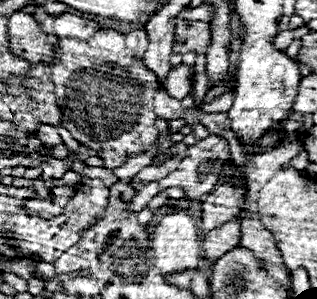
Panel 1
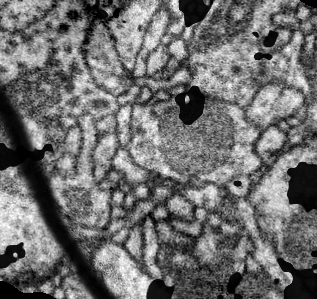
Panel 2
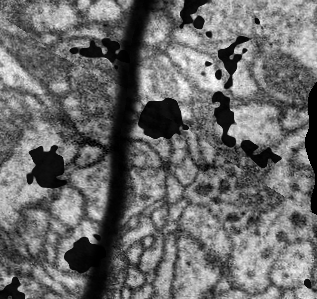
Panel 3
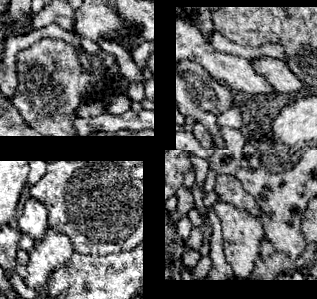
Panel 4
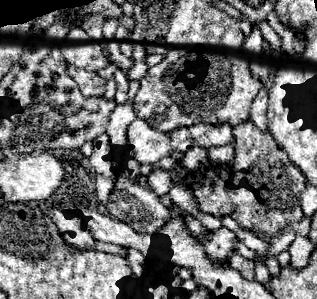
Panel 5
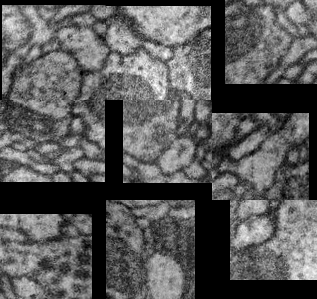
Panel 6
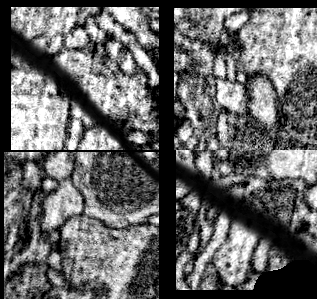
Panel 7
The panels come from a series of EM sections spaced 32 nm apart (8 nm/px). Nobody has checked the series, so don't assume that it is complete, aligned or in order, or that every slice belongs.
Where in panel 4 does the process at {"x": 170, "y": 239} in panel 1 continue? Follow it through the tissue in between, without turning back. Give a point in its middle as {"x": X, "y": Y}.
{"x": 311, "y": 118}

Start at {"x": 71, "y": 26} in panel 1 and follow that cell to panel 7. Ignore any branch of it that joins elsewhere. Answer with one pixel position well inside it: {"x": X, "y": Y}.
{"x": 60, "y": 165}

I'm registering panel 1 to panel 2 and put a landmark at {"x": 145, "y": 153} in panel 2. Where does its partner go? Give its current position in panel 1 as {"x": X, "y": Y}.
{"x": 142, "y": 139}

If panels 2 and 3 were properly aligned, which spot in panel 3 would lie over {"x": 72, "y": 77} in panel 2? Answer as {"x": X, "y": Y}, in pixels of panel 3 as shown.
{"x": 233, "y": 210}

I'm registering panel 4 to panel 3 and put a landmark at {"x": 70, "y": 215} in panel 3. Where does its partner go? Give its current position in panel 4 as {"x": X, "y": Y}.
{"x": 37, "y": 232}

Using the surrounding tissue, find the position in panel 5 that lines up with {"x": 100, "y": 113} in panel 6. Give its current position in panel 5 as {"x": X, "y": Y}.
{"x": 170, "y": 70}

